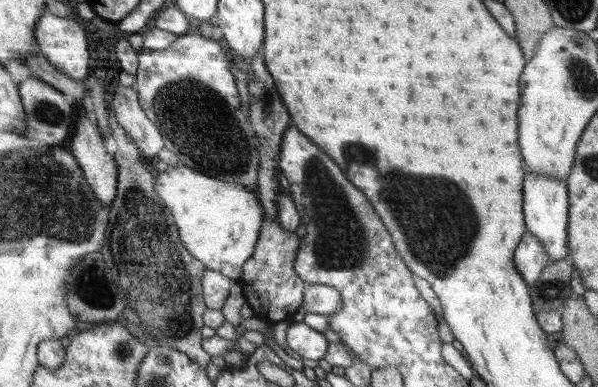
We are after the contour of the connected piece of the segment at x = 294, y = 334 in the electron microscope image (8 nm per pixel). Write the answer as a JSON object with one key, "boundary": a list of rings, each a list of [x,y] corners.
{"boundary":[[[290,321],[286,331],[286,343],[291,351],[298,353],[302,359],[320,361],[328,351],[328,339],[314,331],[305,322]]]}

